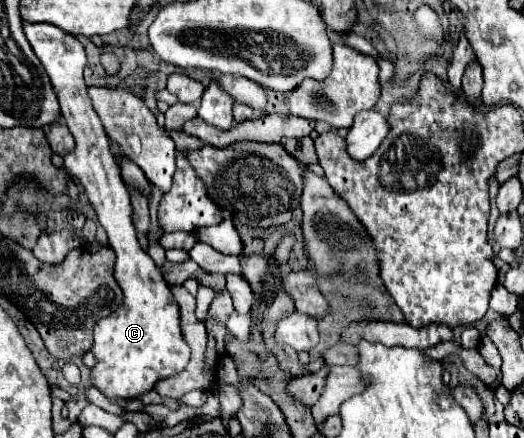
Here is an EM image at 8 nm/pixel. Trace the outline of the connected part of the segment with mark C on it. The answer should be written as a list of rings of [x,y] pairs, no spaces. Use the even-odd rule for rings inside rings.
[[[24,23],[24,33],[50,77],[62,117],[76,139],[76,149],[64,157],[64,169],[72,179],[80,181],[90,199],[90,205],[98,215],[100,225],[108,233],[110,247],[116,253],[114,277],[124,291],[124,303],[118,307],[118,311],[98,321],[98,327],[94,327],[92,353],[98,363],[92,367],[92,383],[108,399],[132,399],[150,391],[156,381],[180,373],[190,361],[190,349],[186,341],[182,341],[178,325],[178,303],[174,301],[174,295],[160,269],[138,243],[136,229],[132,225],[130,193],[110,151],[110,139],[106,137],[86,93],[86,83],[82,77],[86,67],[86,53],[82,43],[76,37],[70,37],[70,33],[54,29],[54,25]]]

